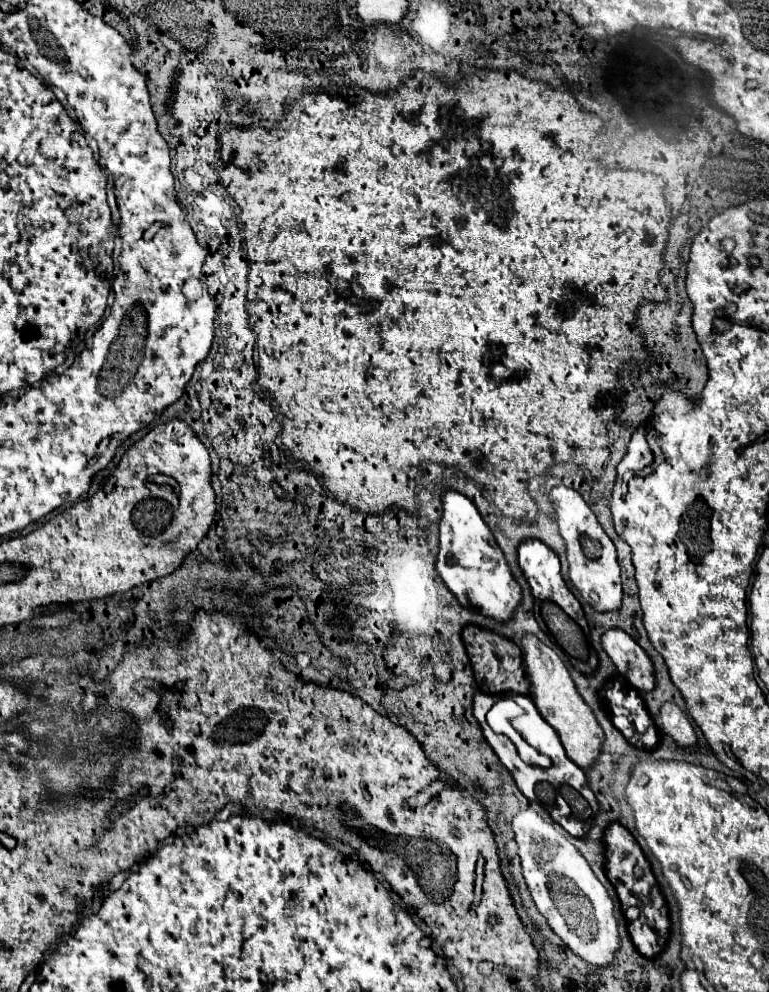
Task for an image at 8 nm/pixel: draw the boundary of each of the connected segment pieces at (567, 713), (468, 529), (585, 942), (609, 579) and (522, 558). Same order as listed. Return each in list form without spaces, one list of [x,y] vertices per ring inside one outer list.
[[[525,636],[523,638],[523,658],[525,658],[525,668],[527,668],[529,682],[533,684],[531,698],[537,706],[539,714],[547,720],[549,726],[555,728],[555,732],[559,734],[559,738],[563,742],[563,748],[565,748],[567,756],[579,768],[585,768],[585,770],[591,768],[601,754],[601,744],[605,740],[605,734],[603,734],[593,710],[585,704],[581,694],[573,686],[573,680],[571,680],[565,664],[561,662],[561,658],[551,648],[547,648],[535,636]]]
[[[455,490],[445,492],[439,530],[441,550],[437,556],[437,572],[447,588],[457,596],[461,606],[467,608],[467,604],[471,604],[487,618],[509,622],[513,612],[521,604],[521,586],[513,578],[501,548],[497,546],[489,526],[483,522],[475,504]]]
[[[531,808],[521,810],[513,818],[513,832],[519,844],[523,876],[537,910],[579,958],[601,968],[609,966],[621,948],[619,928],[613,916],[613,900],[587,860],[551,822],[545,822]]]
[[[557,486],[551,490],[551,502],[557,512],[559,532],[567,544],[567,560],[569,560],[569,582],[579,590],[583,600],[597,612],[611,612],[621,608],[621,578],[619,578],[619,562],[617,552],[611,538],[603,532],[601,524],[593,516],[591,508],[585,504],[581,494],[567,486]]]
[[[527,540],[525,544],[521,544],[521,550],[519,550],[519,566],[533,590],[533,596],[539,600],[539,602],[553,602],[557,604],[567,616],[577,616],[579,610],[581,610],[581,604],[579,600],[573,596],[573,592],[567,588],[563,576],[561,576],[561,564],[559,564],[559,558],[545,546],[545,544],[539,544],[537,540]]]

